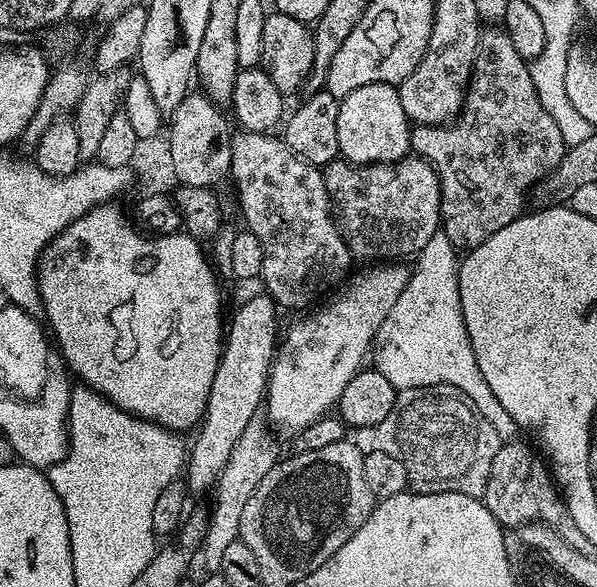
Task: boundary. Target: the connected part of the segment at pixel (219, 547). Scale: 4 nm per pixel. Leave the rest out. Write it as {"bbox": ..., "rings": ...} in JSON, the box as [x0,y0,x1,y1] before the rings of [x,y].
{"bbox":[200,421,276,569],"rings":[[[253,421],[241,433],[240,439],[236,441],[232,449],[231,456],[228,457],[227,464],[218,475],[216,486],[213,488],[214,508],[208,511],[208,522],[206,525],[206,536],[202,538],[200,552],[206,558],[206,563],[210,569],[221,568],[224,548],[232,545],[240,533],[240,516],[244,514],[244,505],[248,505],[248,497],[256,493],[256,485],[268,477],[268,473],[273,469],[276,462],[274,456],[274,439],[270,436],[271,428]]]}

